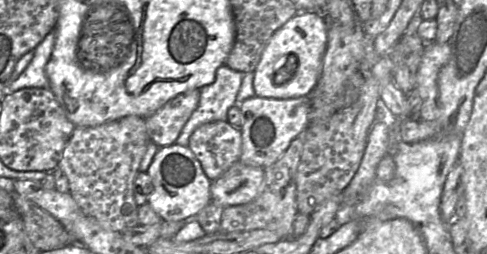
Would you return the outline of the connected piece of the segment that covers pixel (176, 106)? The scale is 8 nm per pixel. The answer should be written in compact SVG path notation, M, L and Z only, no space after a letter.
M199 89L188 90L145 118L150 140L159 148L175 144L182 128L197 108L199 98Z

